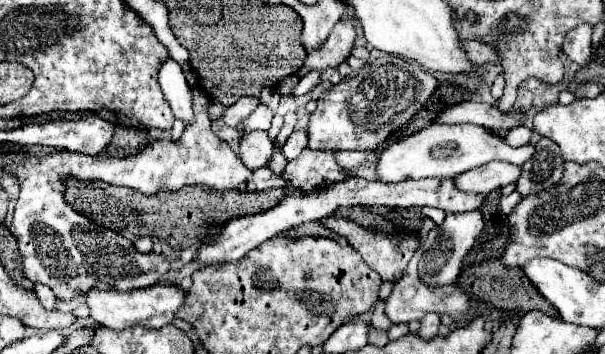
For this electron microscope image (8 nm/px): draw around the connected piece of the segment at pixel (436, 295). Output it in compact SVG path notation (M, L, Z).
M430 218L424 219L422 229L419 231L420 247L412 257L412 261L408 263L406 275L402 275L402 279L392 289L392 295L386 299L386 315L392 323L408 323L408 321L418 321L426 313L448 313L454 319L454 323L458 323L458 327L466 327L470 321L474 321L478 317L478 313L470 313L470 309L474 307L474 299L466 291L462 291L458 287L458 283L452 283L446 287L430 287L430 285L422 283L418 277L418 263L423 257L422 243L434 225L435 223Z

